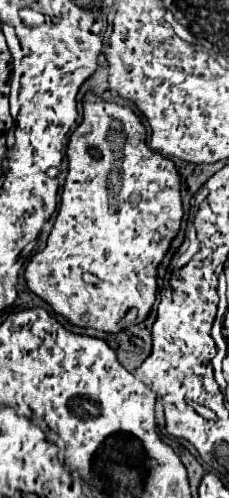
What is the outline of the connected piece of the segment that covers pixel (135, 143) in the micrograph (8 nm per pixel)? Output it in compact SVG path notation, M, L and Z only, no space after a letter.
M94 94L84 96L84 120L70 136L66 156L68 176L54 228L46 248L32 256L24 278L32 292L44 298L56 314L62 314L72 324L120 332L120 328L128 326L122 322L122 316L130 308L138 308L140 322L148 316L156 300L156 268L170 240L178 234L182 220L180 176L170 158L146 146L146 130L132 108L104 102Z

